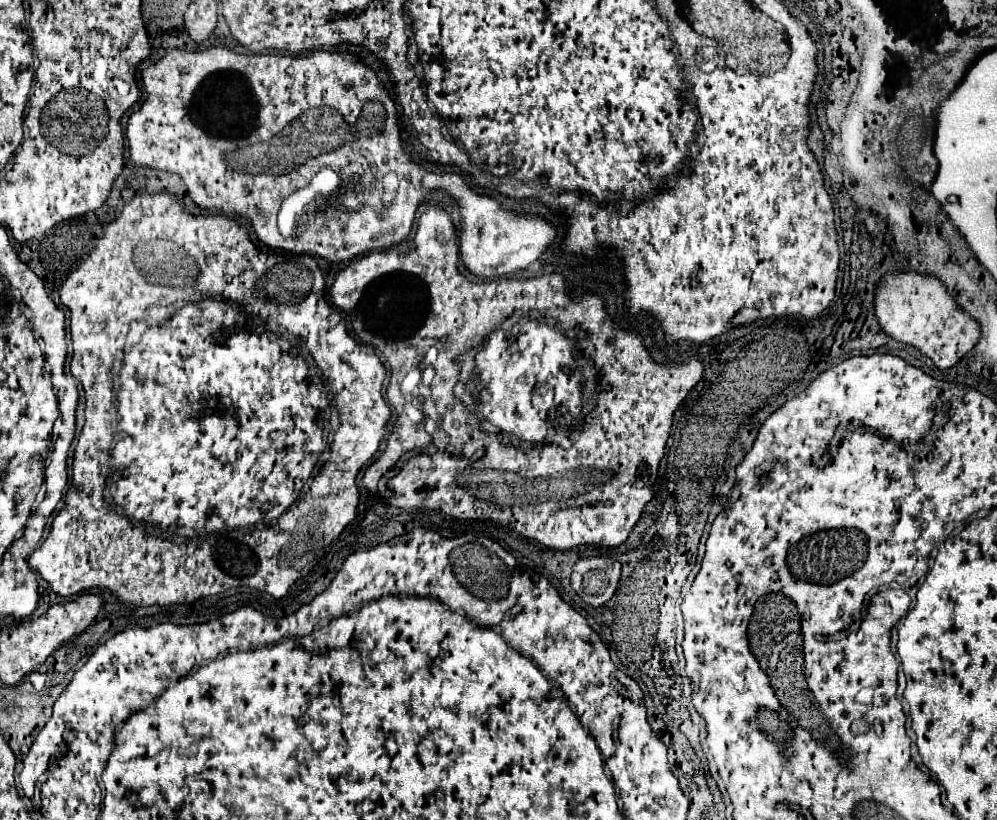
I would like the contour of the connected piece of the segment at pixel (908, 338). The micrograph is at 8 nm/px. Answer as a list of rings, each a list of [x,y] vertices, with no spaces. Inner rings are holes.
[[[913,271],[885,275],[875,291],[875,315],[881,329],[901,343],[915,345],[939,369],[953,367],[979,339],[979,323],[957,307],[937,277],[925,277]]]

